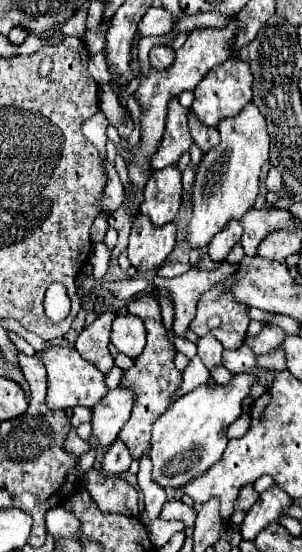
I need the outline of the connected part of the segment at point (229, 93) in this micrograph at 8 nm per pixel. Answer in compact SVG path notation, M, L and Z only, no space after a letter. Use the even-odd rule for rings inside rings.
M229 58L221 66L215 66L213 70L209 70L209 74L197 84L197 88L193 90L195 100L193 100L191 112L197 116L197 120L201 120L201 124L215 128L219 120L237 116L251 102L253 98L251 82L253 82L253 76L249 72L249 64L245 60Z

